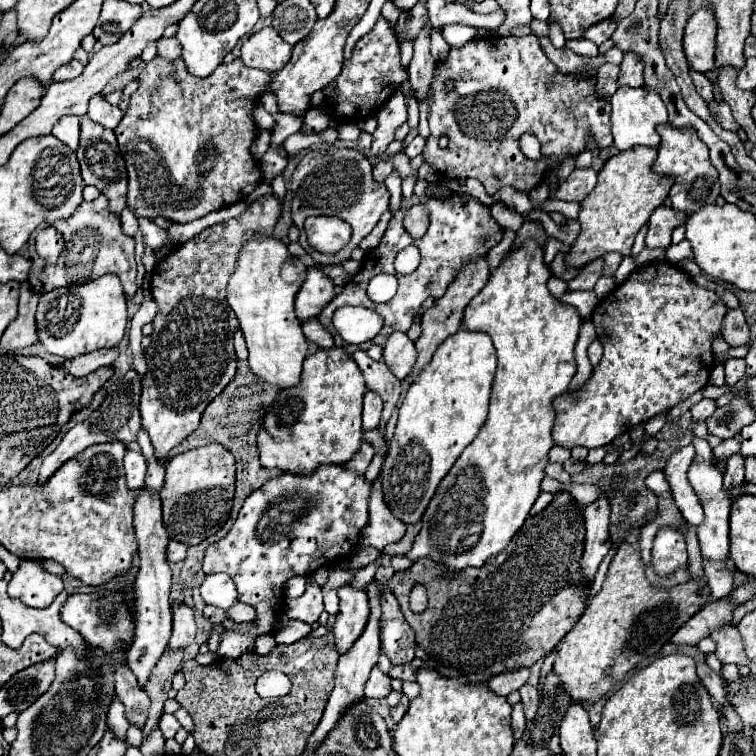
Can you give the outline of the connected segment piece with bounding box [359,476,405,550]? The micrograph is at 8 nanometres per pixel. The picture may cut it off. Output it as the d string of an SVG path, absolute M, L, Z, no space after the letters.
M381 476L373 482L371 498L369 498L369 522L367 528L361 532L361 544L373 546L373 548L385 548L391 542L401 540L405 534L405 524L399 522L387 502L383 500L383 488L381 488Z

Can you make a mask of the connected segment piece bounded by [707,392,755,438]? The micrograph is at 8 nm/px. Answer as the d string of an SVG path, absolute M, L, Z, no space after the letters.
M739 392L729 404L715 410L715 414L707 420L707 430L719 438L735 438L751 420L755 420L755 412L747 404L743 392Z

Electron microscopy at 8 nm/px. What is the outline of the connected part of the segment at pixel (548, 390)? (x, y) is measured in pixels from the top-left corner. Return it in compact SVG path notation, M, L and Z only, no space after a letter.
M527 240L519 250L511 252L489 276L487 286L465 308L465 324L471 330L485 330L497 350L497 372L493 380L493 392L489 402L489 416L475 436L475 440L463 450L449 474L441 480L435 498L431 498L427 512L421 518L421 532L415 536L413 548L405 554L409 560L431 558L453 570L465 566L483 566L487 558L499 554L511 538L523 526L531 506L535 504L547 466L547 452L551 450L551 426L553 406L551 400L567 390L575 374L573 348L579 338L581 314L575 306L563 304L547 290L551 270L543 262L543 250L535 240Z

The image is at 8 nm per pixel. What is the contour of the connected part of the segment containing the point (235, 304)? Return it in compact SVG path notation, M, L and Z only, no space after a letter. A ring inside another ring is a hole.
M255 236L241 248L235 272L231 274L231 280L227 284L227 302L239 320L241 332L245 334L245 342L249 350L249 368L251 372L255 372L255 376L279 388L291 388L299 384L301 364L307 356L307 338L301 332L301 320L295 316L295 308L293 308L295 294L303 280L305 280L305 266L289 256L287 246L281 240L275 240L273 236L267 238ZM285 270L293 270L295 276L287 276Z

